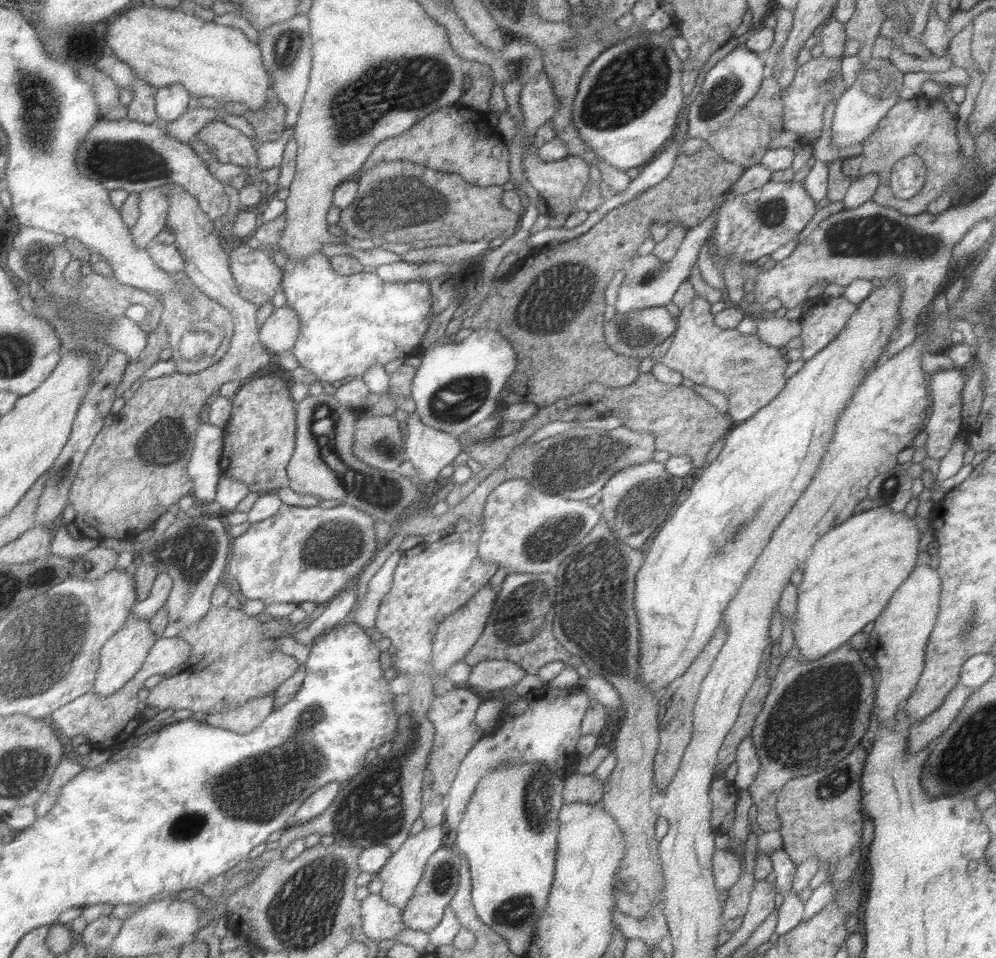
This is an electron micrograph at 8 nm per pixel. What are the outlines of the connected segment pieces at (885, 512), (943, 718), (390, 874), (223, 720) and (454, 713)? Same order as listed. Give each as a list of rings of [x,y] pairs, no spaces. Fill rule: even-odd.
[[[891,506],[871,508],[867,512],[851,516],[843,526],[833,528],[823,534],[821,540],[813,546],[811,554],[803,566],[803,580],[797,588],[797,616],[793,622],[793,640],[795,646],[805,656],[803,662],[813,662],[823,658],[827,652],[835,652],[841,648],[853,634],[861,632],[861,628],[873,622],[883,608],[887,606],[893,590],[905,580],[913,568],[917,566],[917,544],[923,534],[917,530],[913,518],[907,518],[903,512],[893,512]]]
[[[955,684],[955,688],[945,696],[945,700],[931,712],[931,716],[925,716],[923,720],[915,720],[909,724],[909,754],[917,754],[927,744],[935,742],[957,718],[959,710],[965,706],[969,696],[975,692],[975,688],[963,688]]]
[[[437,826],[437,828],[431,828],[431,830],[423,830],[419,832],[417,836],[411,836],[411,840],[407,840],[407,844],[403,844],[403,848],[399,848],[399,852],[393,854],[393,858],[387,862],[387,866],[379,872],[379,876],[385,880],[385,888],[381,892],[381,896],[389,902],[389,904],[395,904],[399,908],[407,908],[411,898],[415,896],[425,872],[427,872],[427,864],[429,860],[441,850],[447,846],[447,834],[449,834],[449,828],[447,826]]]
[[[275,692],[271,696],[253,700],[239,710],[225,712],[225,714],[213,714],[213,716],[207,718],[207,724],[215,726],[215,728],[225,728],[225,730],[231,730],[231,732],[239,732],[239,734],[251,734],[259,726],[263,726],[265,720],[273,712],[275,712]]]
[[[463,686],[457,688],[445,696],[437,696],[437,700],[431,704],[431,712],[429,718],[435,724],[435,740],[433,740],[433,752],[431,752],[431,760],[429,760],[429,768],[433,770],[433,792],[435,796],[443,796],[449,798],[449,792],[461,772],[463,762],[467,760],[469,752],[483,740],[483,728],[477,724],[477,716],[483,704],[483,696],[481,692]]]

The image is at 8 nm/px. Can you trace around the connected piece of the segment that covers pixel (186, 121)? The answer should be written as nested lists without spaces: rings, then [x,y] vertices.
[[[197,108],[197,110],[189,110],[187,116],[181,116],[177,122],[161,122],[163,130],[167,130],[169,136],[181,140],[181,142],[189,142],[195,136],[199,136],[199,132],[209,124],[215,122],[217,118],[217,110],[213,108]]]

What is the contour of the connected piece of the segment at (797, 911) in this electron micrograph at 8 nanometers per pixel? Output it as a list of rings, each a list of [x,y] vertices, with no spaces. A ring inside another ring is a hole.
[[[775,850],[775,852],[771,852],[769,860],[771,860],[773,872],[775,872],[775,888],[779,890],[775,932],[779,936],[783,936],[803,922],[805,900],[803,900],[803,896],[791,892],[791,884],[795,880],[797,866],[787,858],[787,854],[783,850]]]

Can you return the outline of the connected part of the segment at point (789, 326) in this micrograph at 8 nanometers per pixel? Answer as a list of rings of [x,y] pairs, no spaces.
[[[755,318],[755,336],[777,350],[785,350],[785,344],[789,344],[793,338],[799,338],[801,332],[801,320],[787,320],[787,318]]]

